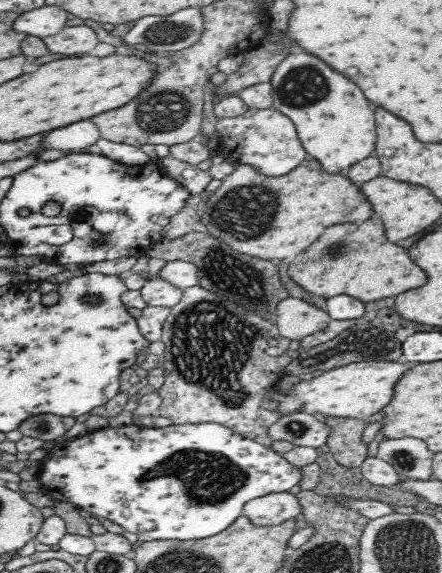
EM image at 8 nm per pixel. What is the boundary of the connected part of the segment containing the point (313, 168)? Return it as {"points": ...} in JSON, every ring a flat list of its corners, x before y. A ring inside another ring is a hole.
{"points":[[313,158,305,159,295,170,292,170,289,174,280,177,265,177,261,175,259,171,255,170,255,167,251,165,237,165,234,170,222,179,221,185,211,194,206,204,201,205,200,218,198,226,203,226,205,233,211,235,211,237,219,240,219,243,227,244,233,251,237,253,245,254,253,258,261,258,261,260,273,260,273,258,289,258,289,256,297,256,299,252,303,252,311,242,315,242,321,232,329,226,335,226,335,224,345,224,345,222,355,222,355,224,361,224,367,219,371,219,373,214,373,208,371,203,367,202,367,198,363,197,363,193,359,191,357,186,353,185,354,182,349,180,345,174,327,174,319,169,319,161]]}

